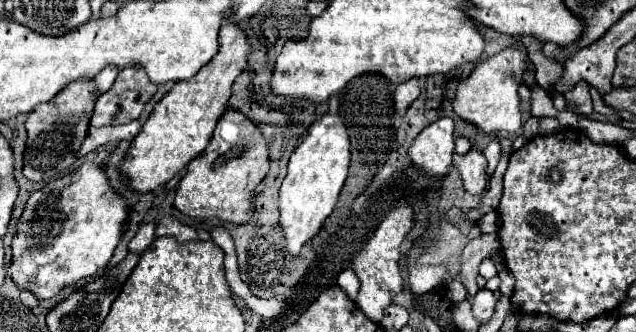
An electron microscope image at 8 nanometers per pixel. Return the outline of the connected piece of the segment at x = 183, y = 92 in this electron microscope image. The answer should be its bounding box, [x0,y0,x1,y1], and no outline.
[121,18,253,192]

